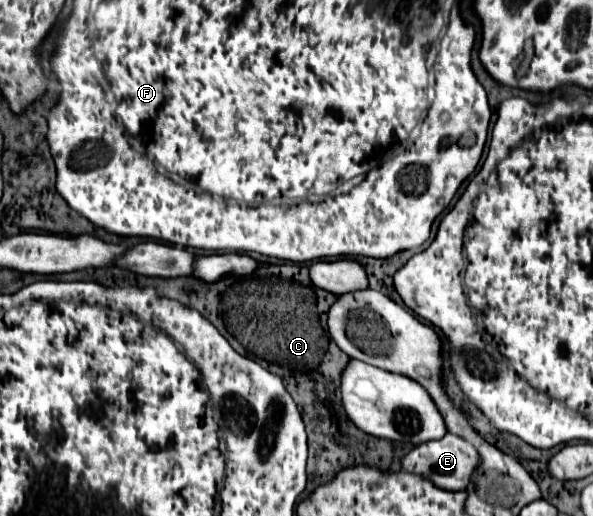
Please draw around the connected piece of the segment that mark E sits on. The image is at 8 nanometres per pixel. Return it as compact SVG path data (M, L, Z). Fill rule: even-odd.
M446 433L442 439L428 441L428 443L414 447L400 461L404 471L420 475L424 479L430 479L436 487L446 489L446 491L462 491L468 485L470 475L478 467L478 463L480 463L480 457L476 455L476 449L468 441L464 441L452 433Z

